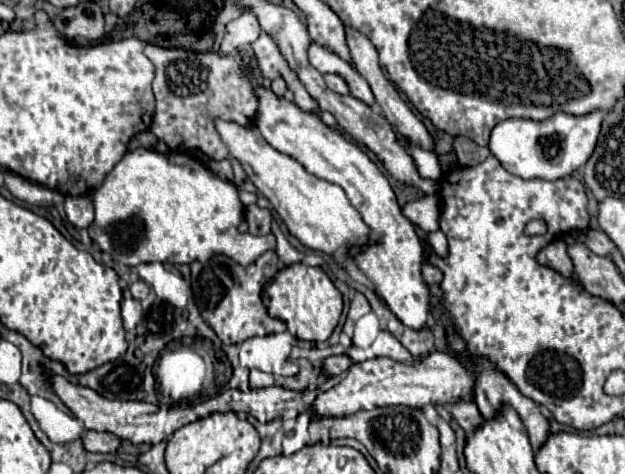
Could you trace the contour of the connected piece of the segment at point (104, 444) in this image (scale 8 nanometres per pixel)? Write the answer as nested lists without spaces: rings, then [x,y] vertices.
[[[89,430],[87,438],[83,440],[83,446],[89,452],[115,452],[119,444],[121,444],[119,436],[111,432],[95,432],[95,430]]]

